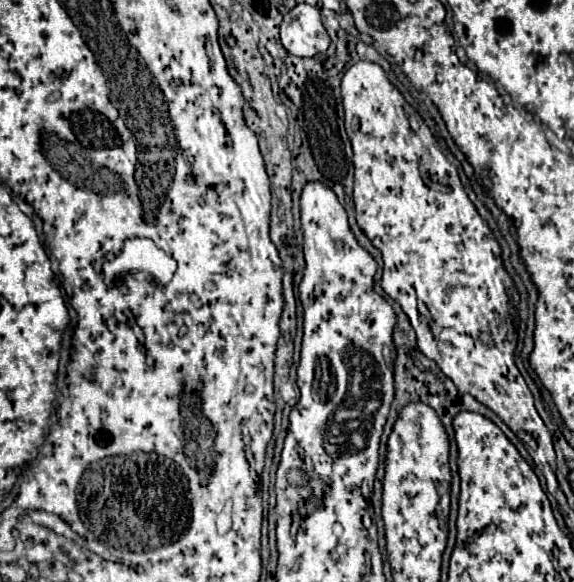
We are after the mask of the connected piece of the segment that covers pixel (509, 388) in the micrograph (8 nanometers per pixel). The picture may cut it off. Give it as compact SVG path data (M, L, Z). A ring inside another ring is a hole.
M359 60L353 64L341 80L341 94L345 108L345 130L353 146L355 218L359 228L383 256L381 288L409 316L411 326L417 332L419 350L433 360L441 372L453 380L455 386L459 386L459 392L467 392L491 408L517 436L521 436L531 452L531 440L545 440L541 434L545 424L535 410L529 386L515 366L515 332L519 320L507 314L507 292L503 288L499 242L465 194L457 168L445 158L427 124L419 118L419 128L411 128L411 114L415 110L389 82L379 64L369 60ZM419 166L427 170L429 182L419 172ZM445 312L451 312L451 316L445 318ZM505 322L511 322L513 330L507 330Z

